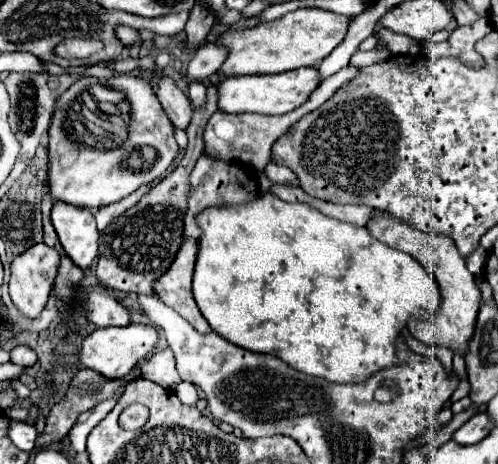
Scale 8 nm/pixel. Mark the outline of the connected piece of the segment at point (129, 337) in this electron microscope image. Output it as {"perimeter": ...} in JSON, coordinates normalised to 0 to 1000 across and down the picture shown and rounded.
{"perimeter":[[[253,700],[253,705],[213,705],[181,718],[161,752],[161,782],[213,817],[241,817],[265,800],[265,787],[285,782],[305,761],[305,748],[317,739],[313,709],[297,700]]]}

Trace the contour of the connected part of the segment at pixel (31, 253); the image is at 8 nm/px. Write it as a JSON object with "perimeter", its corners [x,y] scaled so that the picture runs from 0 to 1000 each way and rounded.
{"perimeter":[[[76,524],[68,528],[64,537],[48,541],[44,550],[36,550],[24,571],[20,571],[20,640],[24,640],[24,653],[36,662],[36,670],[60,688],[72,688],[92,649],[96,649],[96,636],[104,627],[104,614],[108,614],[108,597],[116,588],[116,571],[120,571],[120,550],[112,545],[112,537],[96,532],[92,524]]]}

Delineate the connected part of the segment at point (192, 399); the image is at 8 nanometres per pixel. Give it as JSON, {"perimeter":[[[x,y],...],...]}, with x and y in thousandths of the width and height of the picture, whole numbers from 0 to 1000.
{"perimeter":[[[361,825],[353,838],[349,838],[353,856],[373,873],[394,873],[398,864],[398,847],[394,847],[394,834],[386,825]]]}

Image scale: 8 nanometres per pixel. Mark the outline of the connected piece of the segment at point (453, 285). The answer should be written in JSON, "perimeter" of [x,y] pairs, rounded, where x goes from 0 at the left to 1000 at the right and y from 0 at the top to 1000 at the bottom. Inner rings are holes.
{"perimeter":[[[767,459],[751,468],[739,481],[739,498],[747,511],[759,519],[783,528],[787,537],[811,541],[827,550],[835,563],[843,563],[880,606],[884,614],[884,636],[888,636],[888,657],[880,666],[880,679],[867,696],[855,692],[823,692],[819,713],[827,726],[867,744],[867,748],[896,748],[904,756],[928,761],[932,765],[932,744],[940,744],[940,726],[948,726],[948,709],[956,700],[956,675],[964,666],[964,623],[952,606],[952,593],[936,580],[936,563],[920,545],[916,528],[900,511],[871,511],[859,502],[843,502],[839,494],[799,476],[795,468]]]}

